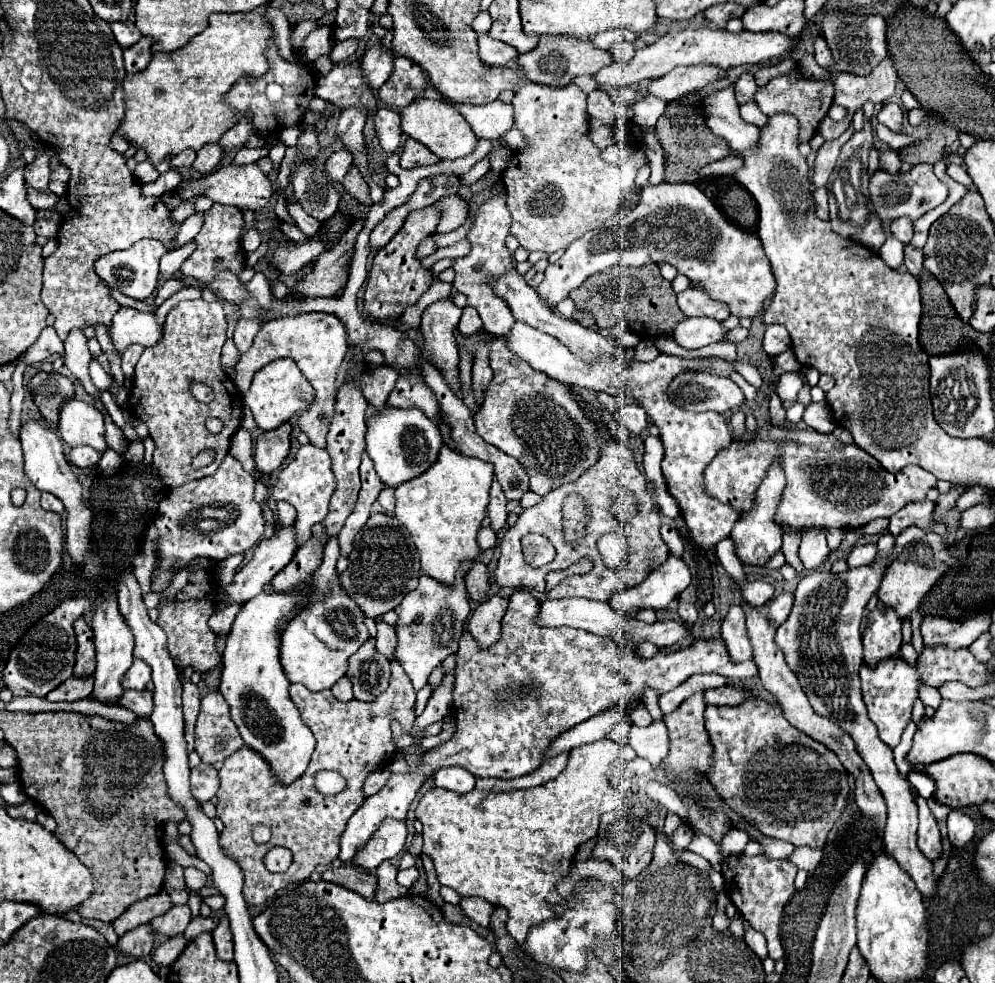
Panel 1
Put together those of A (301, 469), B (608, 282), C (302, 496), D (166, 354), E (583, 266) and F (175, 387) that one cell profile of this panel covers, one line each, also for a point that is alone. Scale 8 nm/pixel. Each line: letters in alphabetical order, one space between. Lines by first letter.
A C
B
D F
E

